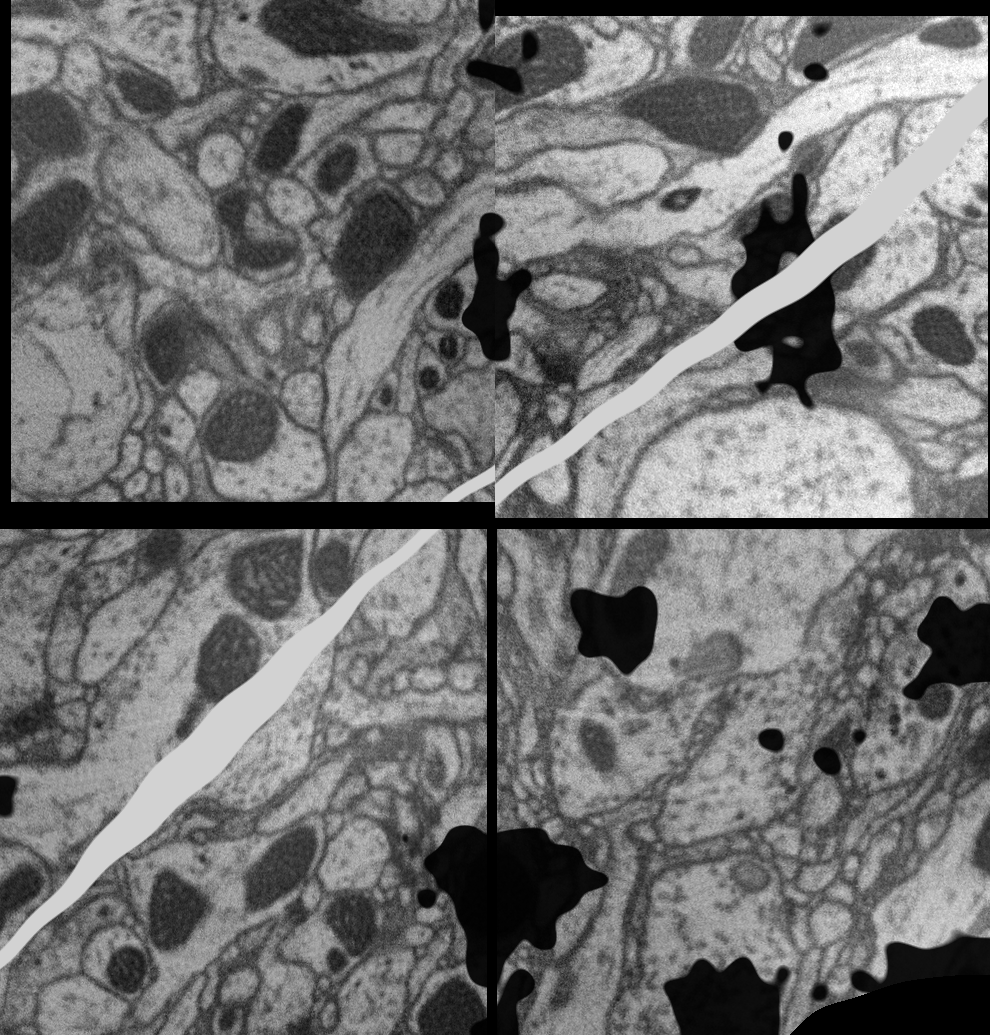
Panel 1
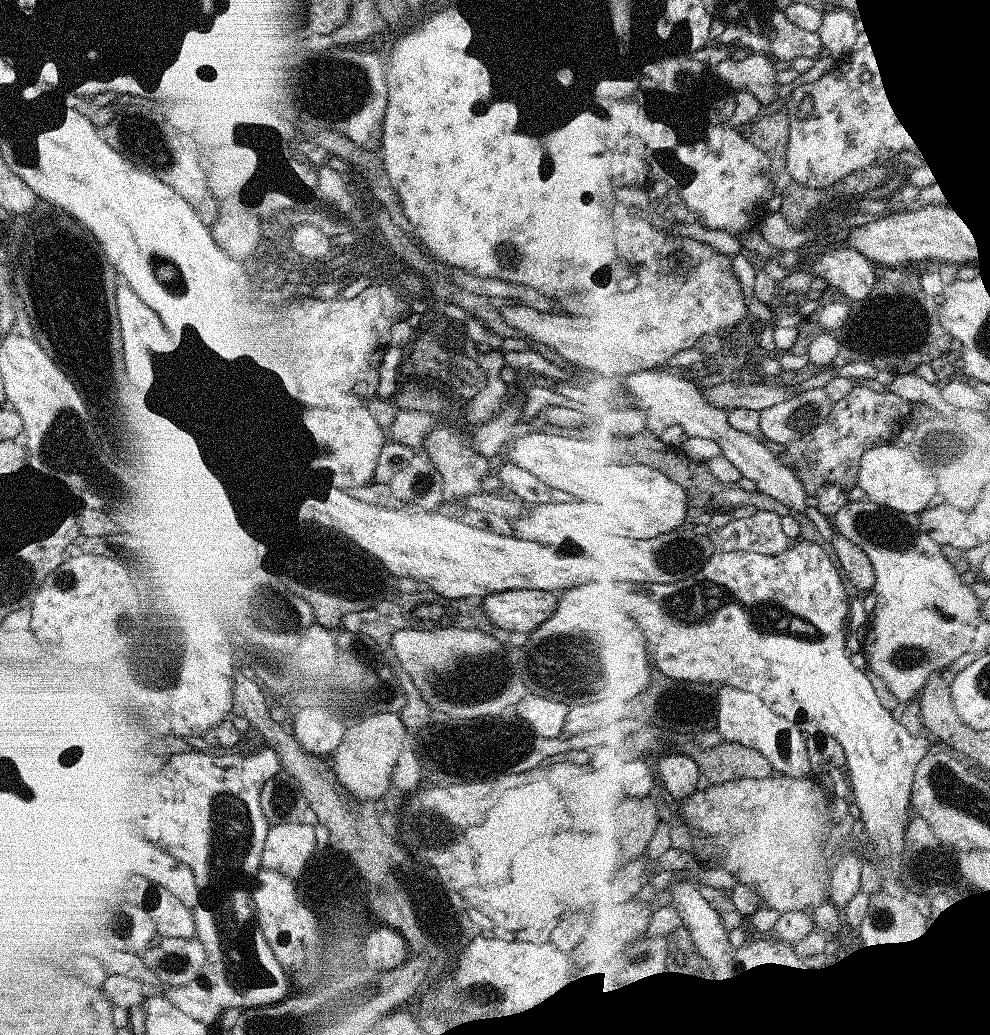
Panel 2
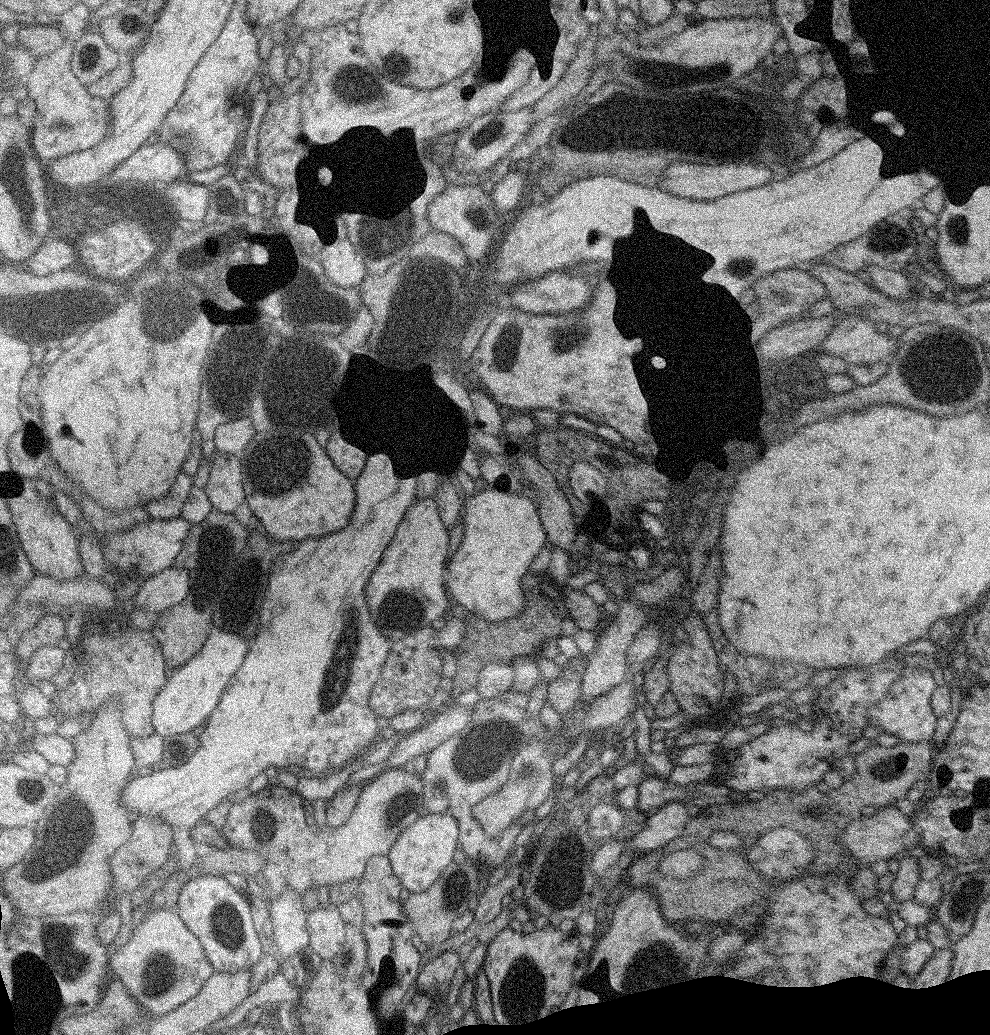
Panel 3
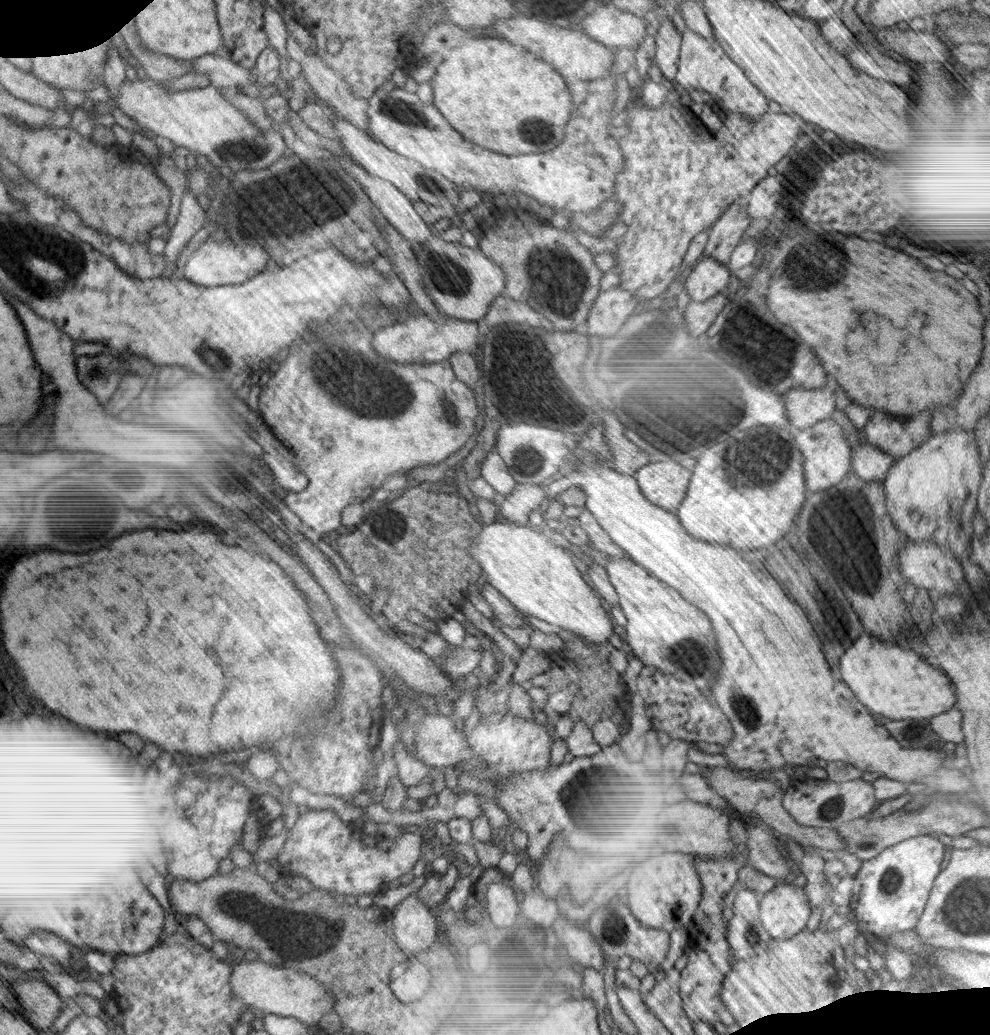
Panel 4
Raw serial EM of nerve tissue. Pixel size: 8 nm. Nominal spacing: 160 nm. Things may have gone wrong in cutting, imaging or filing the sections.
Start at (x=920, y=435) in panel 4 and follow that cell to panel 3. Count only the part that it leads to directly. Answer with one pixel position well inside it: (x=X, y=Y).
(x=172, y=505)

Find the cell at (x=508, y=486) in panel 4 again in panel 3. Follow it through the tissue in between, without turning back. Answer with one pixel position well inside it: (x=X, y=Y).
(x=487, y=414)

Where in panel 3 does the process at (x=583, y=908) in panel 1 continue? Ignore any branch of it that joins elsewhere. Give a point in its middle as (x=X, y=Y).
(x=636, y=976)

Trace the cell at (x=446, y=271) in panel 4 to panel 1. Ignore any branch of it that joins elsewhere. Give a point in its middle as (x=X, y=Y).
(x=398, y=149)

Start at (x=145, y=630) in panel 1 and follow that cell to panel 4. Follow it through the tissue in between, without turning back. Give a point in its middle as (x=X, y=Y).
(x=890, y=683)

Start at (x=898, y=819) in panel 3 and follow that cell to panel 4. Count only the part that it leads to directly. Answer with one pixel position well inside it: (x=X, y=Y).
(x=269, y=991)

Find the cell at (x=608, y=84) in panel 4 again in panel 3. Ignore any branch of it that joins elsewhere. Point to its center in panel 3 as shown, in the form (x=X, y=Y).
(x=344, y=108)

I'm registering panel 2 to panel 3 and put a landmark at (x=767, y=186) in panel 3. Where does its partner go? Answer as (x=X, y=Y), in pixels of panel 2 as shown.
(x=123, y=271)

